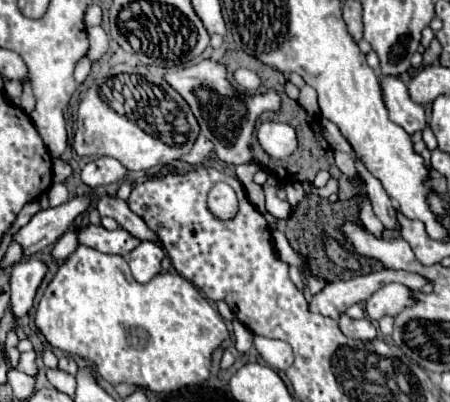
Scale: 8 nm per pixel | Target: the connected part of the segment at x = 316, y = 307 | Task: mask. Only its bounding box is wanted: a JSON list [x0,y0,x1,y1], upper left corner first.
[309,269,429,319]

